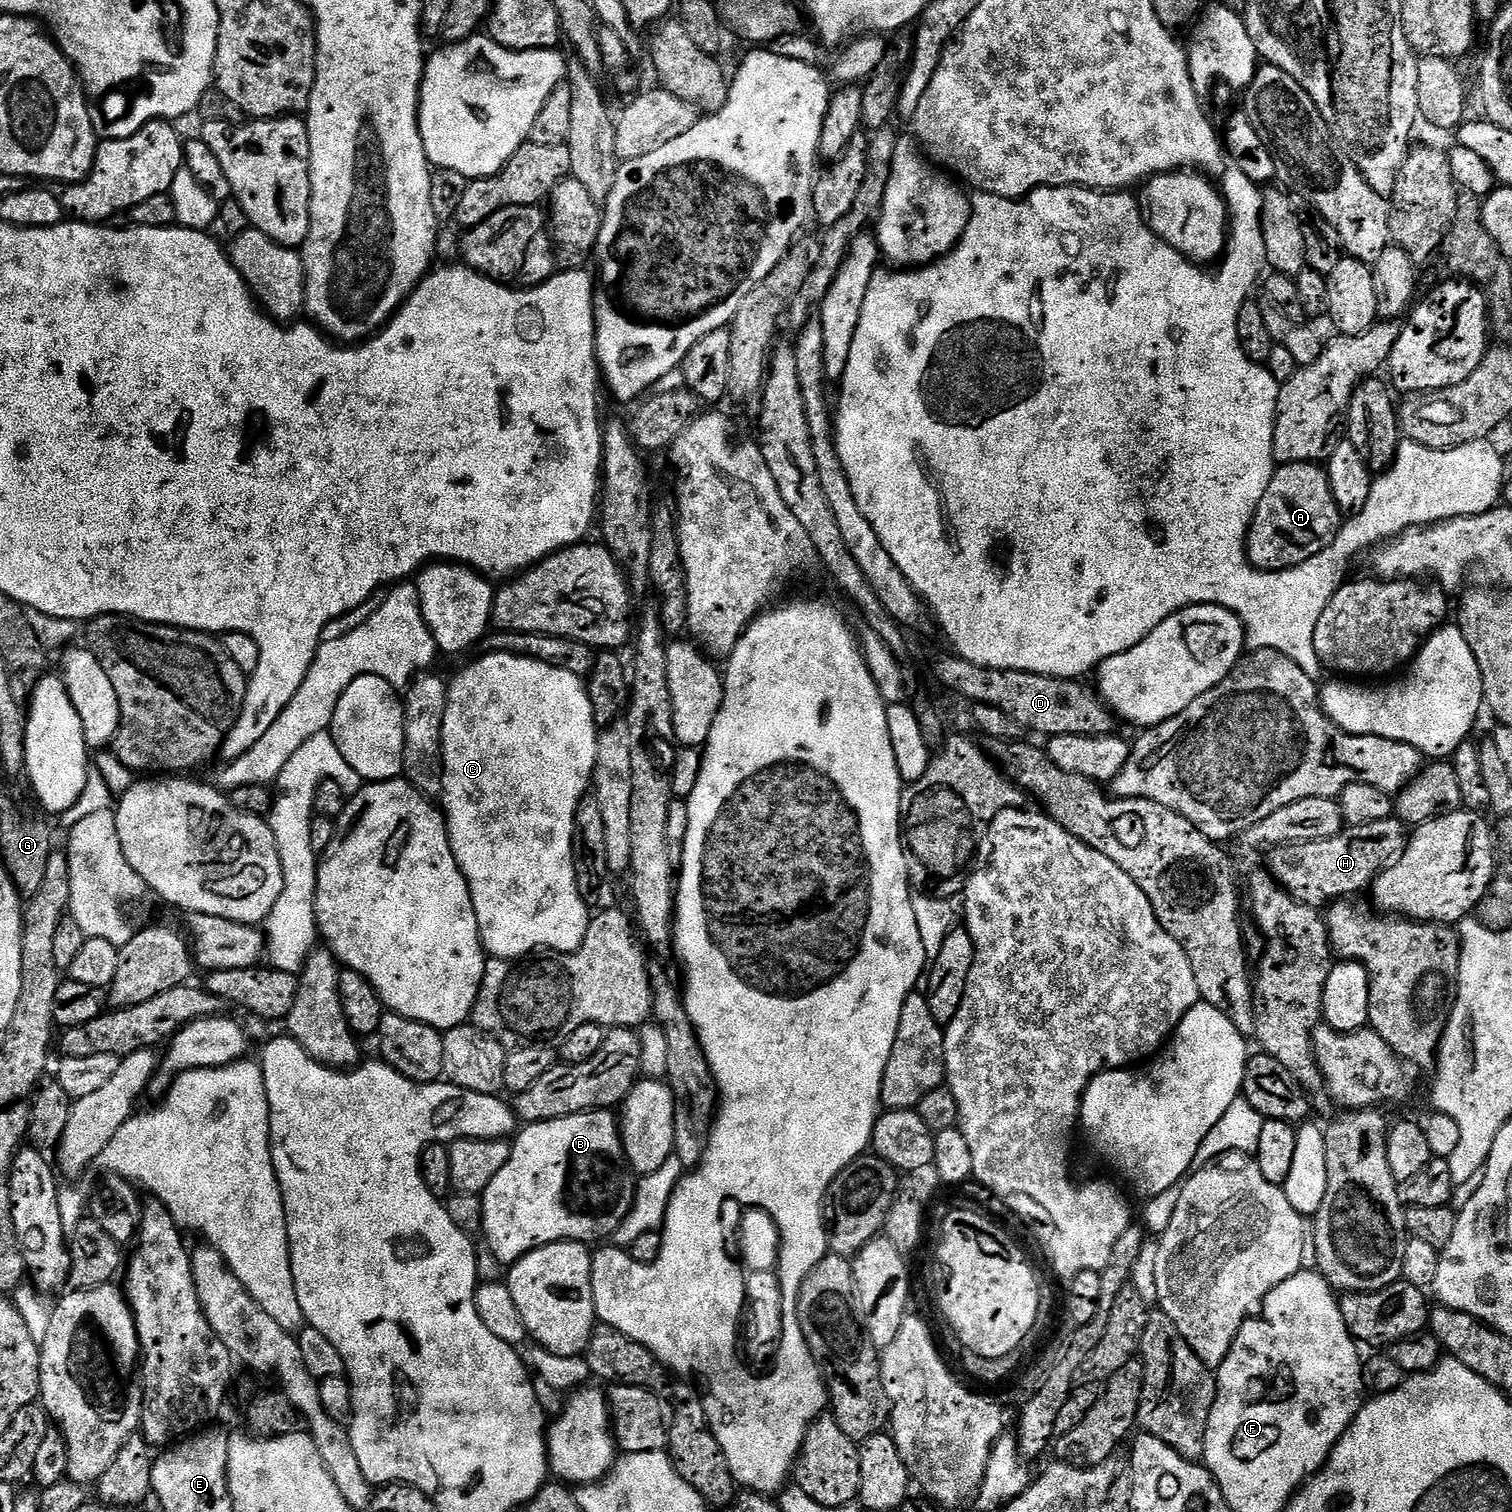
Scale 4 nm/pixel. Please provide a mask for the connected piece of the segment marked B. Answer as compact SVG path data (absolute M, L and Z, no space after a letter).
M611 1111L579 1112L566 1118L554 1118L537 1124L524 1124L511 1141L512 1157L494 1182L486 1186L482 1237L486 1248L503 1266L517 1264L535 1248L557 1244L559 1240L578 1240L591 1245L592 1240L607 1241L622 1226L636 1201L637 1177L628 1166L617 1117Z

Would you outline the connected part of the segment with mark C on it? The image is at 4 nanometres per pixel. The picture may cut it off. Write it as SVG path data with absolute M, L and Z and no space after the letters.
M489 651L488 656L484 656L481 660L473 662L469 668L464 668L457 674L448 684L448 705L446 706L446 714L444 715L444 725L442 726L442 746L444 747L444 790L442 793L442 811L448 821L448 837L450 838L450 846L454 858L458 862L458 866L462 870L462 874L468 883L470 890L470 898L474 902L474 914L478 918L478 930L480 931L480 940L484 943L485 953L489 957L499 958L501 960L516 960L524 958L527 952L532 952L535 948L548 948L549 953L559 954L561 952L574 952L580 949L584 939L586 938L586 930L588 929L588 921L590 919L589 905L584 903L582 894L578 894L578 882L576 881L576 871L574 870L572 839L576 835L576 815L578 814L578 806L582 802L584 796L589 795L590 789L593 787L592 775L596 770L596 759L598 758L598 729L594 722L594 710L590 706L590 698L585 681L581 677L570 674L567 670L558 670L554 666L550 666L546 662L538 662L531 660L525 656L515 656L509 652Z

